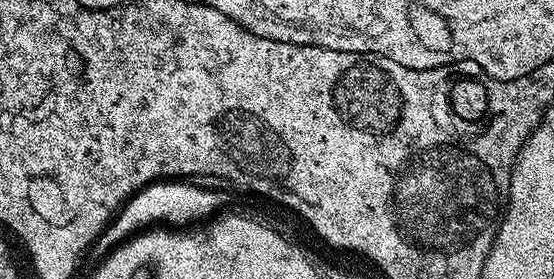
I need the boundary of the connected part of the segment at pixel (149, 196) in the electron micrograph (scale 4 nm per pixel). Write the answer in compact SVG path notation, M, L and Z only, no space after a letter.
M165 179L159 183L150 184L133 197L129 197L127 205L116 214L108 228L96 238L94 253L97 253L97 258L107 257L117 245L129 240L145 227L156 227L161 223L168 227L188 227L219 214L223 210L220 209L224 205L223 195L216 189L203 189L200 185L203 184L185 183L180 179Z

